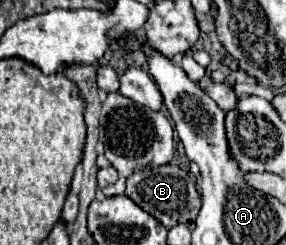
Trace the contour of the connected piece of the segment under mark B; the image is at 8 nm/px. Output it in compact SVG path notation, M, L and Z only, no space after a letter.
M155 166L155 168L143 168L135 172L127 180L125 196L129 196L137 206L141 206L147 214L157 218L165 228L173 228L177 224L193 226L201 208L201 196L197 192L195 176L181 170L179 166Z

